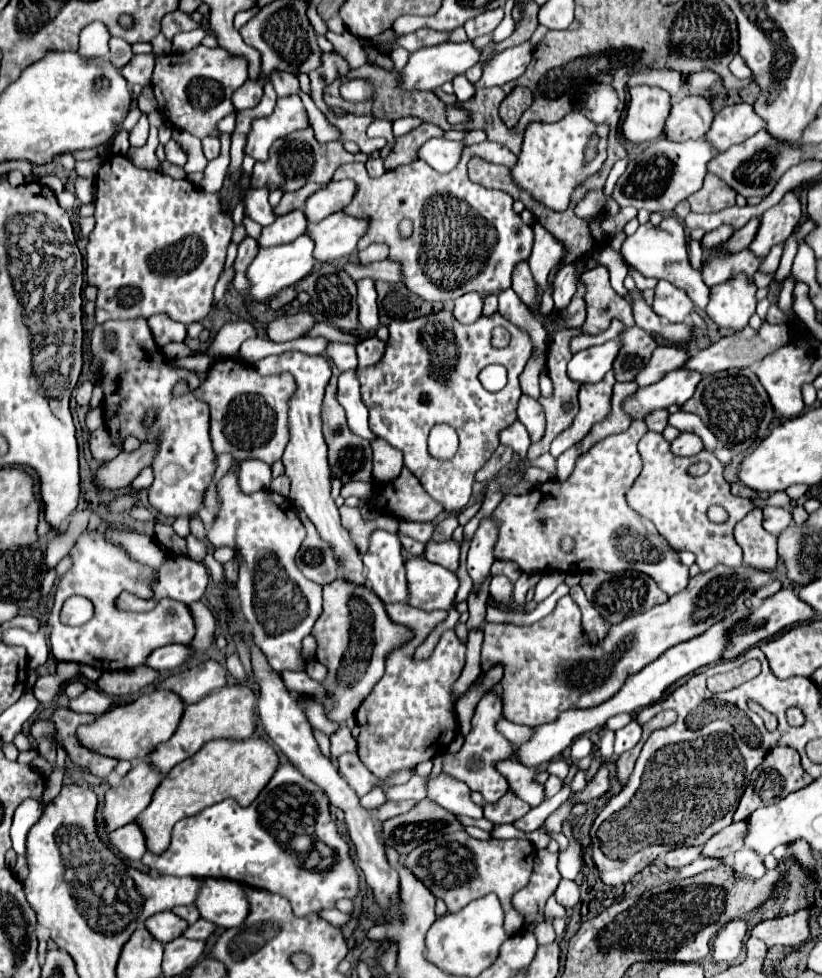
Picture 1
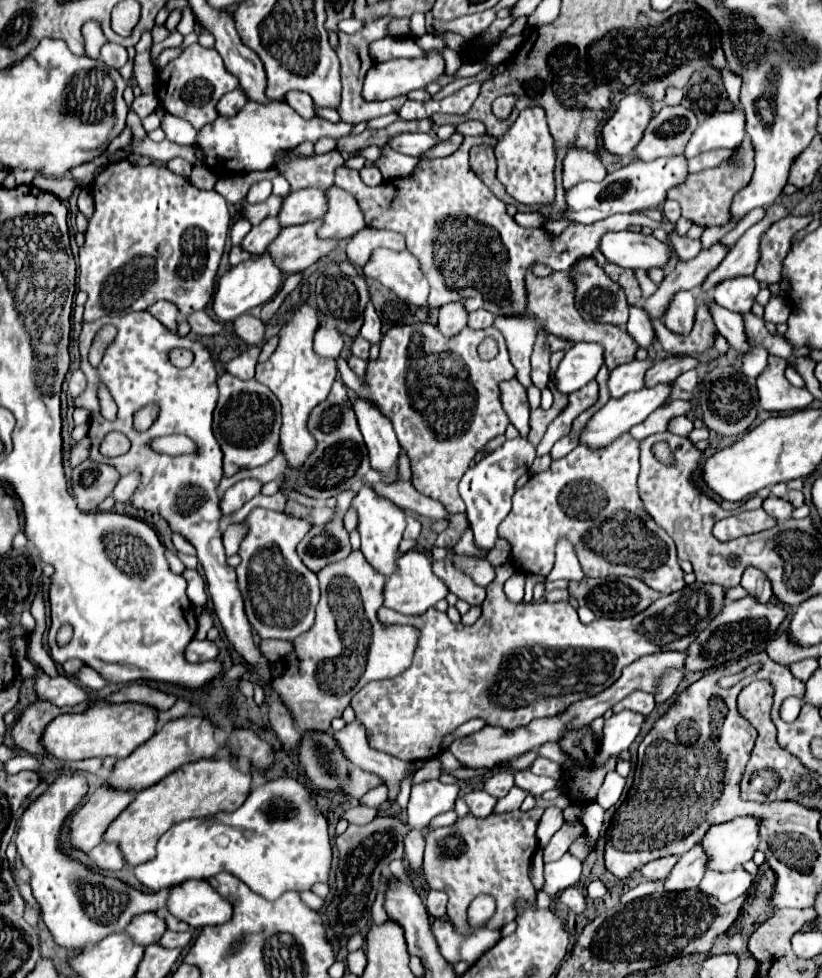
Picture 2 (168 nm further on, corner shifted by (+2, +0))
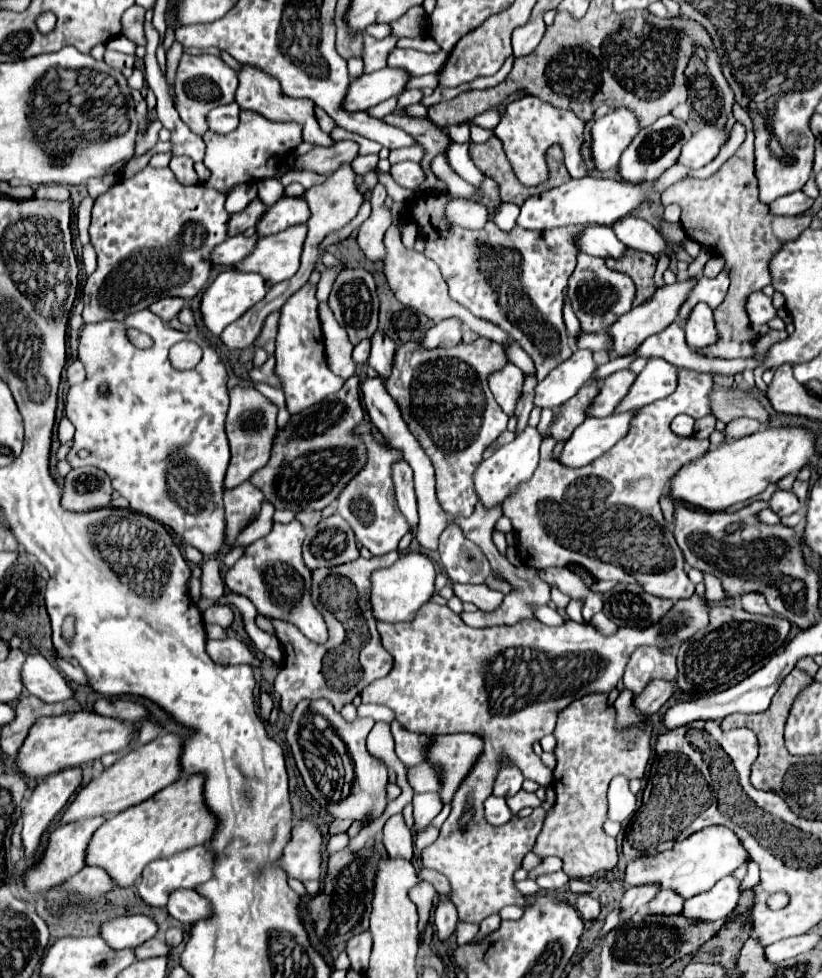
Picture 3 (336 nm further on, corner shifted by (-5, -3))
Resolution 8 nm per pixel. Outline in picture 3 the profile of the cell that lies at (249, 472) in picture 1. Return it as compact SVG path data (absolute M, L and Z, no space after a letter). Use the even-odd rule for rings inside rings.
M247 481L235 489L227 489L223 493L223 503L225 503L225 517L227 517L223 547L229 547L223 557L223 563L227 567L233 567L237 559L243 555L243 547L235 547L237 537L259 515L263 493Z

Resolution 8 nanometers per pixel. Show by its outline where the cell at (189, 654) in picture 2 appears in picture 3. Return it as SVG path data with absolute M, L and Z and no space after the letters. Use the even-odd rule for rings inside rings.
M223 639L223 641L207 641L207 653L219 665L257 665L257 657L239 639Z

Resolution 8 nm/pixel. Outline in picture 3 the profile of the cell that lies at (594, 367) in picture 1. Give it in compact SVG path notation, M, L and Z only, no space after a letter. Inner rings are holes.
M577 349L565 363L555 367L543 381L537 383L533 405L539 409L555 409L563 405L591 379L595 367L593 353Z

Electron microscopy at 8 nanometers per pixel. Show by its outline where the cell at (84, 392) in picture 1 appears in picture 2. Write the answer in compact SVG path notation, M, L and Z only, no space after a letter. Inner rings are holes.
M82 370L72 372L72 376L70 376L70 380L68 380L68 394L70 394L72 398L80 396L80 392L84 392L84 384L86 384L86 378L84 378Z

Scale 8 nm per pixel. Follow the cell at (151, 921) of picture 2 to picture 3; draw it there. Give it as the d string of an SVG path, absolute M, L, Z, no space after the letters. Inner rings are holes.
M145 915L117 917L101 925L99 935L111 949L135 949L139 943L155 937L157 925Z

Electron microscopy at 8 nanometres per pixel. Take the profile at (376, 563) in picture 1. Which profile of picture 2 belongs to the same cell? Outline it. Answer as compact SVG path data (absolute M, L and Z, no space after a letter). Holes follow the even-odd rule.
M362 486L358 490L356 498L352 500L352 506L358 510L358 518L360 518L358 520L360 538L362 538L360 552L372 564L372 568L376 568L376 572L380 572L382 576L392 576L392 572L396 572L398 546L400 546L400 540L402 540L402 532L406 528L404 510L394 506L392 502L380 498L378 494L374 494L374 490L370 486Z

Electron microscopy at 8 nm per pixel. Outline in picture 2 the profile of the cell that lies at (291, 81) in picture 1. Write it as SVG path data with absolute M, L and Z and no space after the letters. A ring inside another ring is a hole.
M288 92L286 96L286 102L304 118L312 118L314 116L314 104L312 104L312 98L306 94L306 92Z

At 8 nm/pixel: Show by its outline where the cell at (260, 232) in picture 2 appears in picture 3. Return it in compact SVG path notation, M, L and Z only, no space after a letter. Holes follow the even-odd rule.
M233 235L233 237L225 239L219 247L215 247L211 263L213 265L233 265L233 263L241 261L243 257L247 257L253 251L257 239L259 239L257 235L253 235L253 237Z

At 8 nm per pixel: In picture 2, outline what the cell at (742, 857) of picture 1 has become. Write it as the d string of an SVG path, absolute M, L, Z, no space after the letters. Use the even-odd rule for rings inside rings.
M740 866L730 872L706 872L698 890L718 898L720 902L730 902L740 894L746 894L752 884L754 884L754 874L746 872Z

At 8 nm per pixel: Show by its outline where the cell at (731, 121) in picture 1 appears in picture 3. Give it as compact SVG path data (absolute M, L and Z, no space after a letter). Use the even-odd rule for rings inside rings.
M703 127L689 139L689 143L683 145L677 163L689 169L701 169L715 159L721 145L725 143L727 143L727 133L723 127Z

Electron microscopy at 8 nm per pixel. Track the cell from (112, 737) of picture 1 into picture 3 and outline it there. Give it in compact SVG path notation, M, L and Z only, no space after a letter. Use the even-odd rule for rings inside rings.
M75 711L75 713L43 717L33 723L27 739L23 741L23 747L19 747L19 755L15 757L15 767L19 773L31 779L47 777L61 769L95 761L105 753L123 751L133 739L133 733L135 729L131 723L107 719L93 711Z

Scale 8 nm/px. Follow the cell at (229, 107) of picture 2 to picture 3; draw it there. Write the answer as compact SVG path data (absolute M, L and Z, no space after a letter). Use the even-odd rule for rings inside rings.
M235 101L211 109L209 115L207 115L209 131L213 131L213 133L231 133L231 131L235 131L237 125L239 125L239 113L241 113L241 107Z

